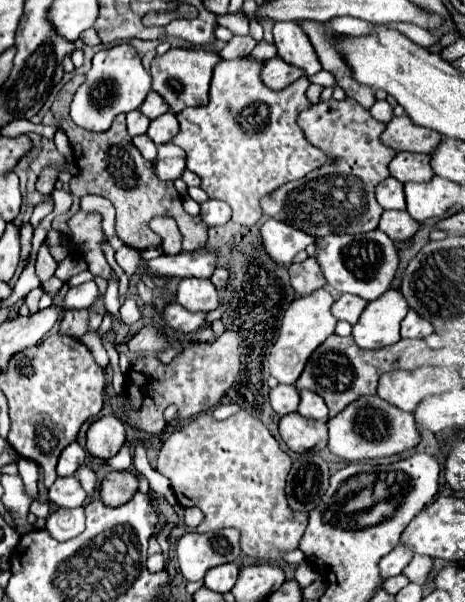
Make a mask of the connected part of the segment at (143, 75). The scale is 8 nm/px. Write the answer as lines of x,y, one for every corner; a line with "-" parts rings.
120,44
112,48
104,48
94,54
92,68
86,72
86,80
80,84
80,88
74,94
74,100
70,104
70,116
72,120
90,132
106,132
112,124
112,120
118,114
128,114
128,134
138,136
146,134
150,120
138,110
144,102
146,94
150,92
150,74
140,62
138,52
130,44

